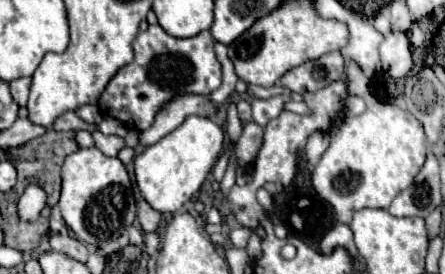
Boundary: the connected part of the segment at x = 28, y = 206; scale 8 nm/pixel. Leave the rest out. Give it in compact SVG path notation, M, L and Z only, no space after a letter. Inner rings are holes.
M28 185L17 203L20 219L36 221L36 217L40 215L42 209L44 209L44 191L38 185ZM34 195L38 195L38 199L32 199Z

